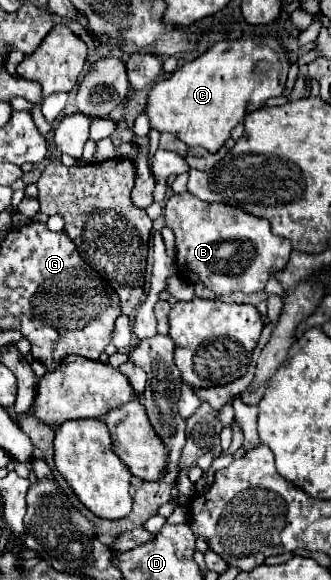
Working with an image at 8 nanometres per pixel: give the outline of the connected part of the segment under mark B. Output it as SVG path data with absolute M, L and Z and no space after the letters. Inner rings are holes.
M192 193L172 195L164 205L166 225L174 229L176 235L176 267L178 273L190 283L204 283L218 297L224 297L234 291L242 293L260 293L264 291L270 271L280 271L288 265L288 257L292 251L292 243L288 239L276 237L270 231L270 221L262 217L254 217L240 207L230 207L226 203L206 203Z

